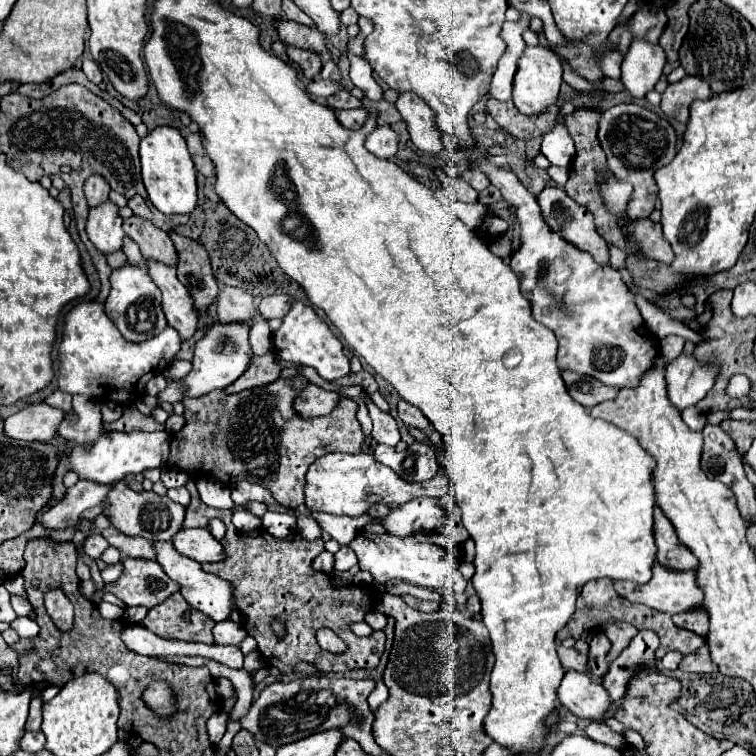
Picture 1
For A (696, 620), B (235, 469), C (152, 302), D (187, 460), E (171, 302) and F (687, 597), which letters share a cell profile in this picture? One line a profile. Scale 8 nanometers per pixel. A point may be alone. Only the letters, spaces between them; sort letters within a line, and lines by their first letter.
A
B D
C
E
F

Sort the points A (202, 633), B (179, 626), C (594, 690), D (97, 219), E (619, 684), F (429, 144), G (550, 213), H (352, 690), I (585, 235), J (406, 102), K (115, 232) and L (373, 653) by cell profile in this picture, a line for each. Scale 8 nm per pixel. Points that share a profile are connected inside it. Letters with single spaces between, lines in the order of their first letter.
A B
C
D K
E
F J
G I
H
L

